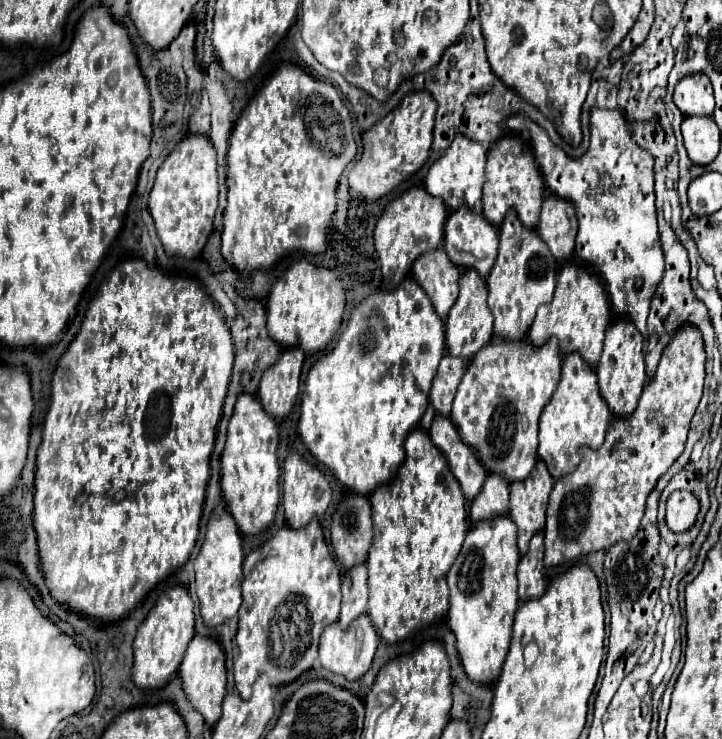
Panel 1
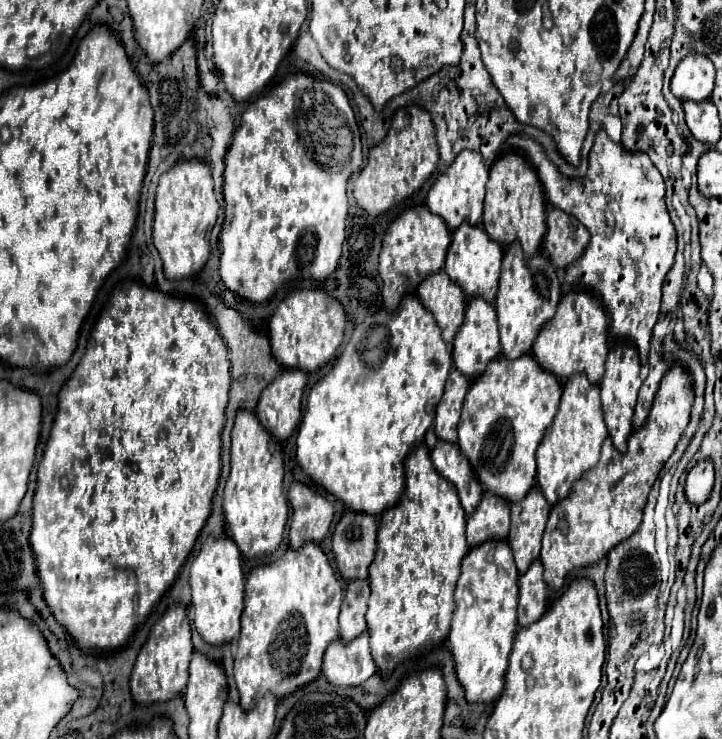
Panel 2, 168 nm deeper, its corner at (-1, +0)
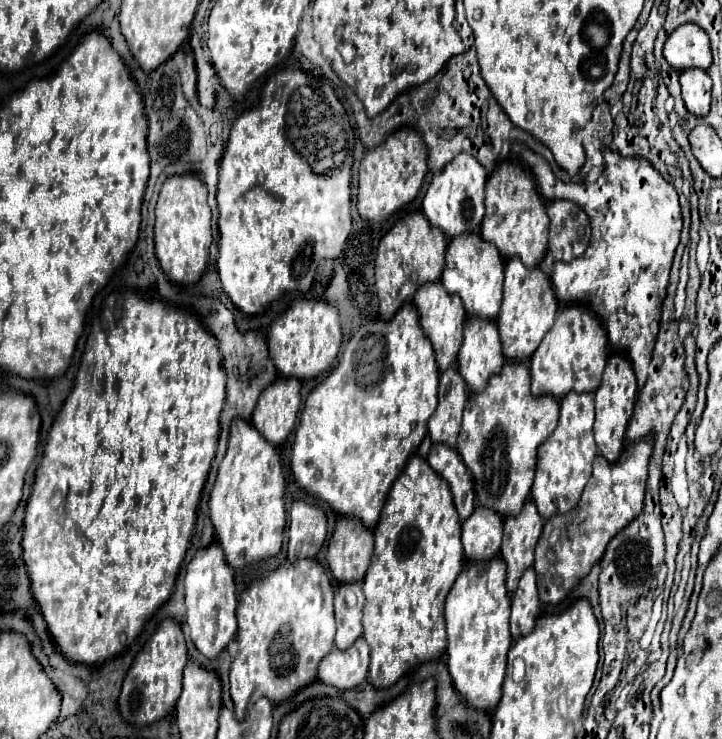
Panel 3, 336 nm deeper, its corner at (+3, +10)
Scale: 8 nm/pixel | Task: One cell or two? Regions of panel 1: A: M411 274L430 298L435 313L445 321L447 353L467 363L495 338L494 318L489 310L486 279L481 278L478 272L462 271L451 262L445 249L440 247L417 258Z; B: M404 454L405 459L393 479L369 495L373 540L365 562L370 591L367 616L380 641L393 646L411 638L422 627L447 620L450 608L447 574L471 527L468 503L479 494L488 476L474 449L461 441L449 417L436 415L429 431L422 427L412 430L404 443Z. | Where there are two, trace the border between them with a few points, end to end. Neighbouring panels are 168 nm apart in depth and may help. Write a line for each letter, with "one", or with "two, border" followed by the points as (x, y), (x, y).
A: two, border (462, 271), (458, 280), (458, 295), (448, 311), (445, 321)
B: two, border (428, 431), (430, 440), (443, 454), (447, 468), (458, 482), (459, 489), (468, 502)

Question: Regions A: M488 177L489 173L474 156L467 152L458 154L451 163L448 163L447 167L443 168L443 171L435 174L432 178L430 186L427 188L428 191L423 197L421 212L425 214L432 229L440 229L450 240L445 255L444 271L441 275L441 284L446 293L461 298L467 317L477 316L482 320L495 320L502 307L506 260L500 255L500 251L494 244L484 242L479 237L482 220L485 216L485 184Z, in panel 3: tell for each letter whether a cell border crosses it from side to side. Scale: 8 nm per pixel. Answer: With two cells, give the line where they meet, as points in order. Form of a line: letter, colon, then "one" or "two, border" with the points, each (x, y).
A: two, border (478, 235), (475, 233), (461, 234), (454, 236), (450, 240)

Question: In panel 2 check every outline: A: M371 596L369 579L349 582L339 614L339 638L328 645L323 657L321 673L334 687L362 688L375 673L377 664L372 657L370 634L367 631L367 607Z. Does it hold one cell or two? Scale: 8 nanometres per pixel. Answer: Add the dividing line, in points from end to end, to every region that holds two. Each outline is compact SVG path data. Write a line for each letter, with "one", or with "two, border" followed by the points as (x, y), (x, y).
A: two, border (366, 631), (362, 631), (348, 640), (339, 637)

